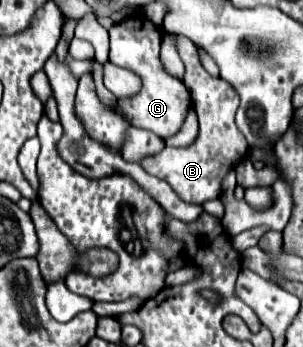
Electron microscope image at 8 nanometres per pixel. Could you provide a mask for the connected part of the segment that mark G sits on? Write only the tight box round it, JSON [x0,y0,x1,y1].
[110,17,192,139]

